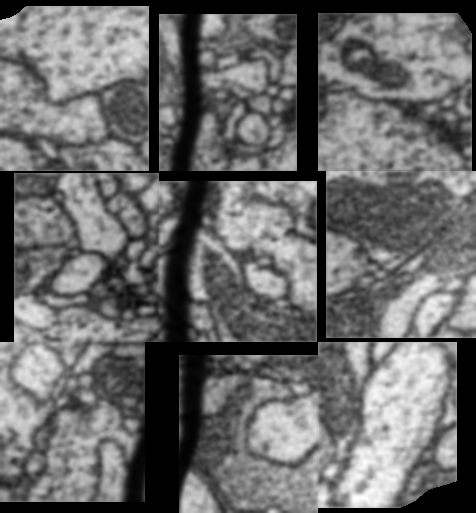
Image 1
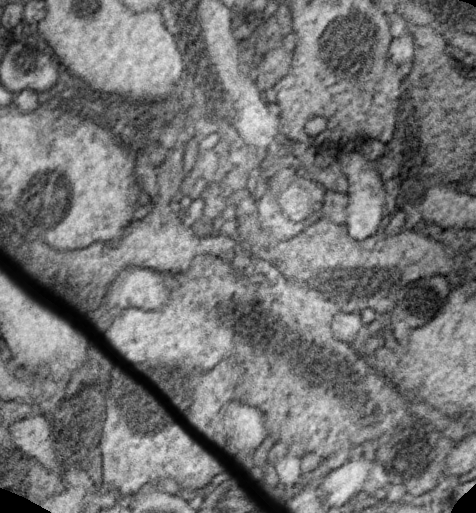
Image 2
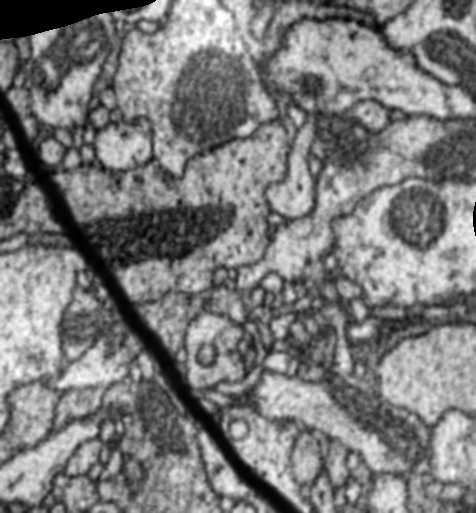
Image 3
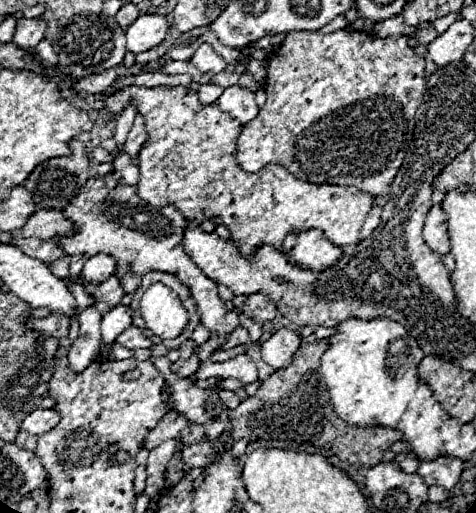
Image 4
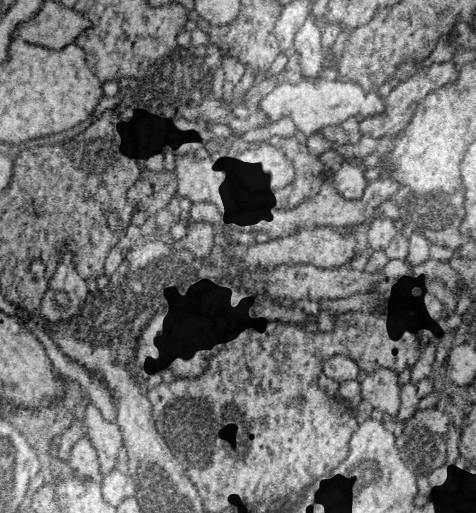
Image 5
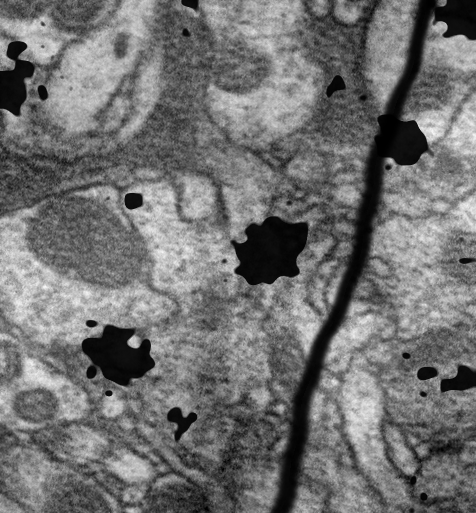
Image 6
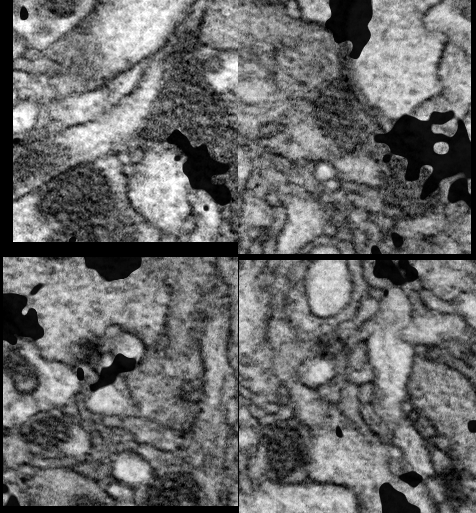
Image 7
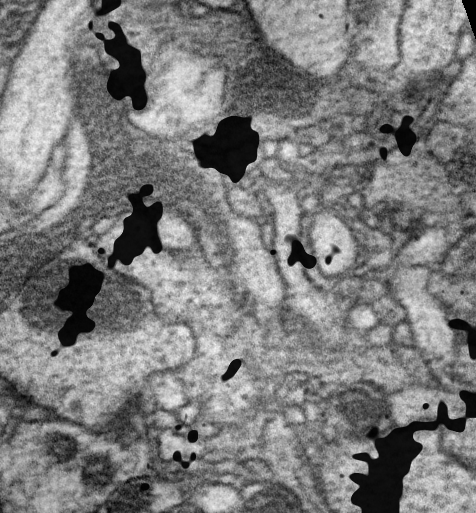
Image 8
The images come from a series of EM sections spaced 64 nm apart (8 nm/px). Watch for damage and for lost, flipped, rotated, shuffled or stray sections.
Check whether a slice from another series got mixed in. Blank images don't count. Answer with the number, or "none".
none

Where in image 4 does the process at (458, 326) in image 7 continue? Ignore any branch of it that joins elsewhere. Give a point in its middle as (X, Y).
(81, 354)

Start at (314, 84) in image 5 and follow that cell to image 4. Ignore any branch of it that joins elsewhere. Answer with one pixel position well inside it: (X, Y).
(35, 285)

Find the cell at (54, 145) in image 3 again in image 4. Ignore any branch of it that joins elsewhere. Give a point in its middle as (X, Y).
(204, 59)

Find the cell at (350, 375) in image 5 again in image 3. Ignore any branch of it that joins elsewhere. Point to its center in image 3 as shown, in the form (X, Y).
(120, 147)

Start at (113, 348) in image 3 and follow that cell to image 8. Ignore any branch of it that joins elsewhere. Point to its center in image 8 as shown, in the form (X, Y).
(310, 324)

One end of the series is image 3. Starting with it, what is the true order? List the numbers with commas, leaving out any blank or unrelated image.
3, 2, 6, 4, 8, 1, 7, 5

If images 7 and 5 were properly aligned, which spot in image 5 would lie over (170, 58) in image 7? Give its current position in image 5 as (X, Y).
(54, 337)

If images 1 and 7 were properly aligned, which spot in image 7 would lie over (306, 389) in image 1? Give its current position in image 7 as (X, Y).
(230, 98)

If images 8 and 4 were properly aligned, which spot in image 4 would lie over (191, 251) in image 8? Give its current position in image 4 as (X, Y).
(282, 238)

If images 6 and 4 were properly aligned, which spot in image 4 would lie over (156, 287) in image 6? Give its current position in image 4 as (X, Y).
(273, 165)

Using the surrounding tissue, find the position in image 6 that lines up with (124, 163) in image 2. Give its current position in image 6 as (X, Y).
(308, 121)

